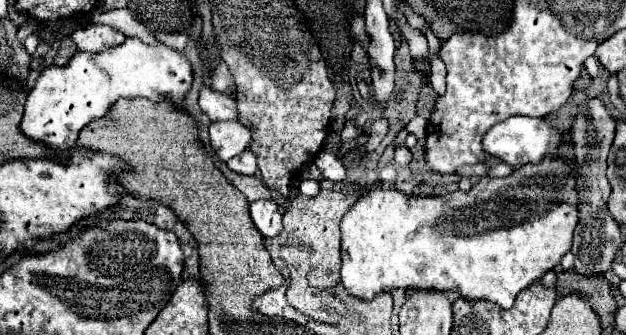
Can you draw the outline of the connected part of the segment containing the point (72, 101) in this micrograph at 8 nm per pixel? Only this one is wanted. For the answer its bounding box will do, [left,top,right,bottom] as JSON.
[21,37,191,151]

